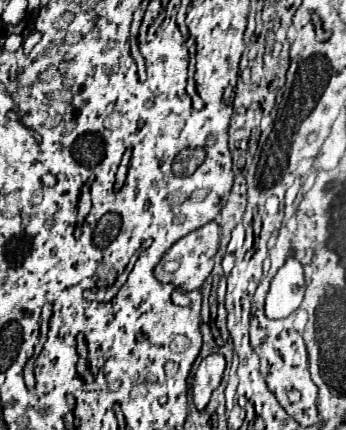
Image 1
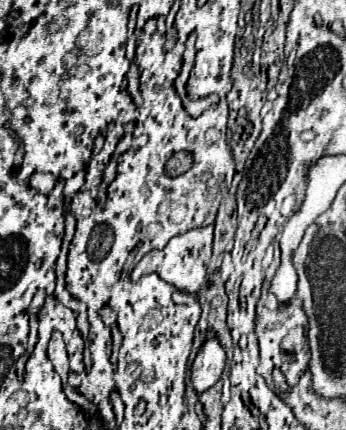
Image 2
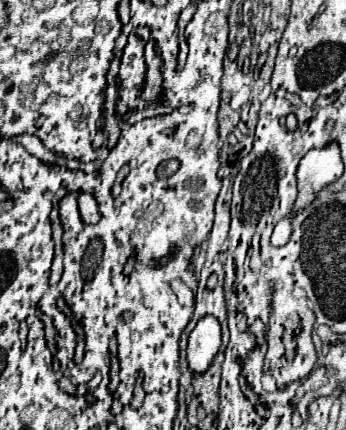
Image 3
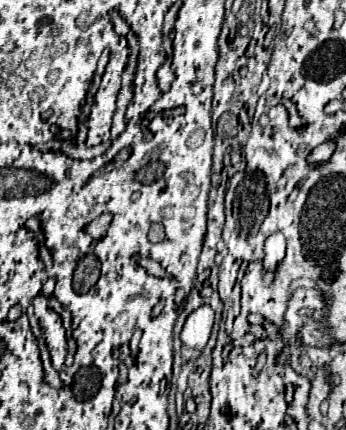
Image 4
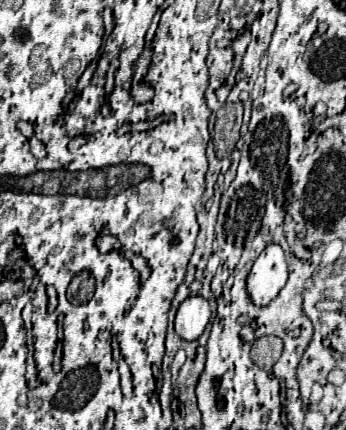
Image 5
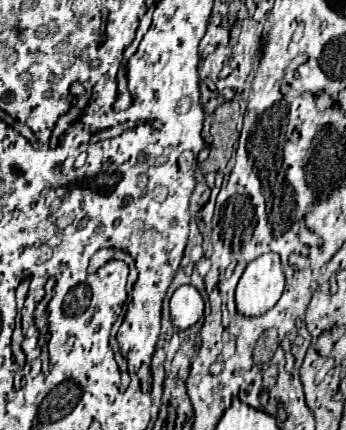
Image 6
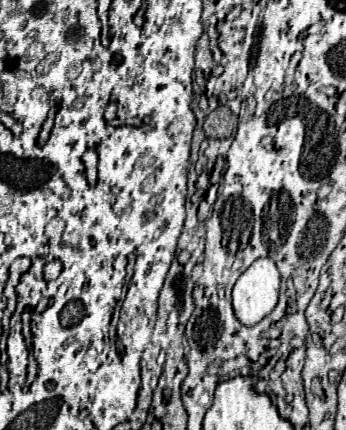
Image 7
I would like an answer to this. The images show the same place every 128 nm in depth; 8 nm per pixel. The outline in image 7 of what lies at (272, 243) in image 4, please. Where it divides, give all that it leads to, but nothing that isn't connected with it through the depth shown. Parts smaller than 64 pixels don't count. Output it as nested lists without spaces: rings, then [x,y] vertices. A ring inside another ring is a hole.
[[[258,258],[234,284],[232,306],[236,318],[246,326],[254,326],[274,310],[278,290],[280,272],[276,264],[268,258]]]

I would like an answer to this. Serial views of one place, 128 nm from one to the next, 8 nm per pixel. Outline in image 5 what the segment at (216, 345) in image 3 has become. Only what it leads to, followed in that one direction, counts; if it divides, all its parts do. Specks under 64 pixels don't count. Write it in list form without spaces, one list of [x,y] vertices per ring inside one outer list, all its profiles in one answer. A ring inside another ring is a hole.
[[[190,296],[186,298],[180,308],[178,308],[178,314],[176,314],[176,320],[174,320],[174,328],[176,328],[176,334],[182,338],[182,340],[198,340],[204,332],[204,328],[208,326],[210,322],[210,306],[208,306],[208,300],[200,298],[200,296]]]

